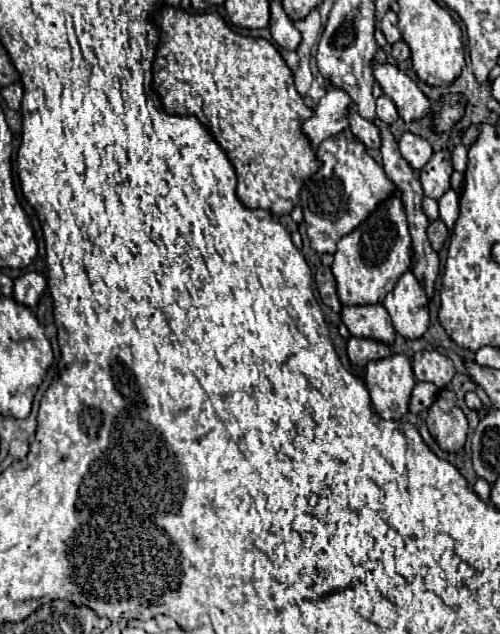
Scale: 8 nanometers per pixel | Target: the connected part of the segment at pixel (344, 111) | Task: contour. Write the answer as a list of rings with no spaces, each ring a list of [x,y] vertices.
[[[332,87],[316,105],[314,115],[304,123],[304,133],[314,147],[318,147],[324,139],[340,133],[348,125],[348,111],[352,107],[350,95],[346,91],[338,91]]]

